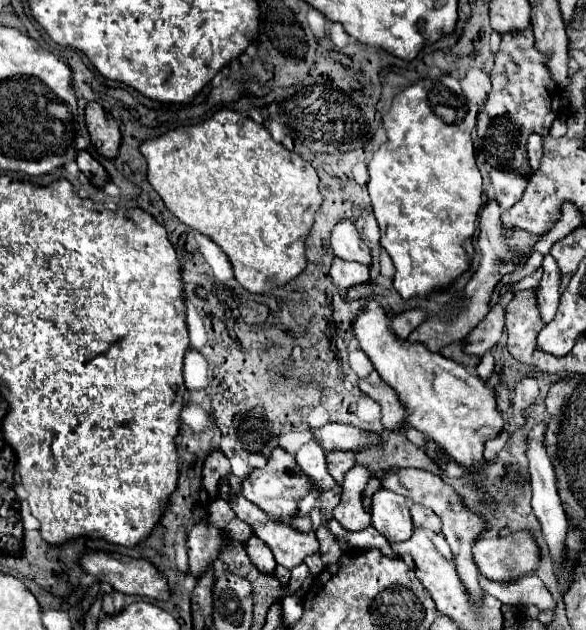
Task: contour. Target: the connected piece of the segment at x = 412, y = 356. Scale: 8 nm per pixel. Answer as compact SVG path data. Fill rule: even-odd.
M369 303L359 313L353 329L361 349L373 361L375 371L397 391L401 403L407 407L407 423L429 435L439 447L445 447L449 457L459 465L467 469L479 467L483 463L481 453L485 441L495 439L505 427L495 393L483 383L483 379L441 353L431 353L421 343L395 339L389 331L389 317L379 303Z

